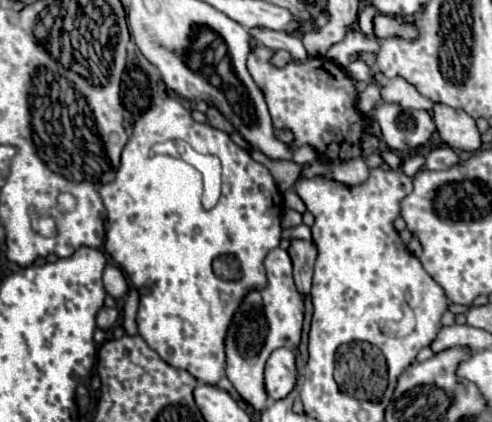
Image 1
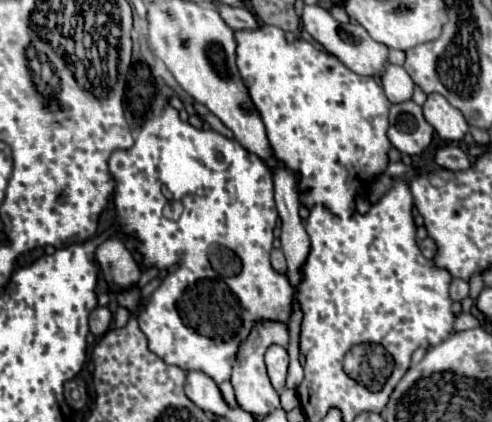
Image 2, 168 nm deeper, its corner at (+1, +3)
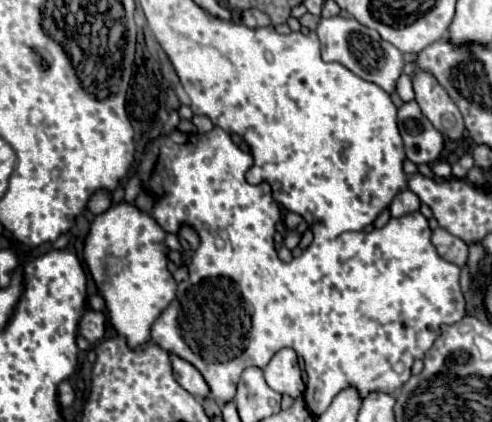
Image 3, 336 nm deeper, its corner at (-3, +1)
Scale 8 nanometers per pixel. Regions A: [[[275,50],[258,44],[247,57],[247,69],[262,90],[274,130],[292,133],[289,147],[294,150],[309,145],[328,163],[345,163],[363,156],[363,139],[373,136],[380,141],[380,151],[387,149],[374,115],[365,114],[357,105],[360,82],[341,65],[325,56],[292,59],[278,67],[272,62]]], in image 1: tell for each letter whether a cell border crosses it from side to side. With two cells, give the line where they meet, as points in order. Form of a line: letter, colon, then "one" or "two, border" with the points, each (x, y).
A: one

